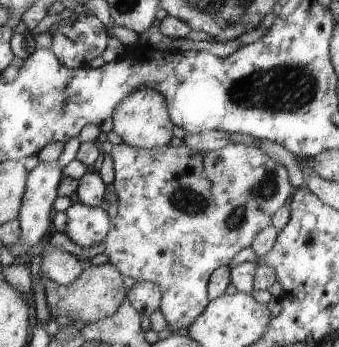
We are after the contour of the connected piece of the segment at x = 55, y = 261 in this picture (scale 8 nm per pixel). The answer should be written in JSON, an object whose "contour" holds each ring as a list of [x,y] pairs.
{"contour":[[[48,247],[42,253],[42,266],[40,271],[46,278],[50,278],[57,284],[73,284],[89,265],[88,261],[78,259],[63,249]]]}

